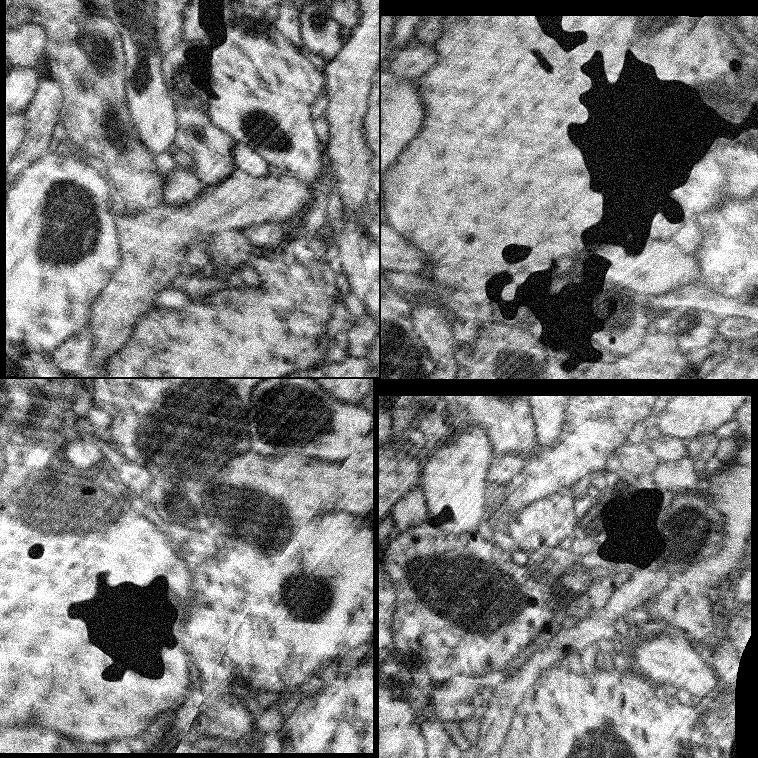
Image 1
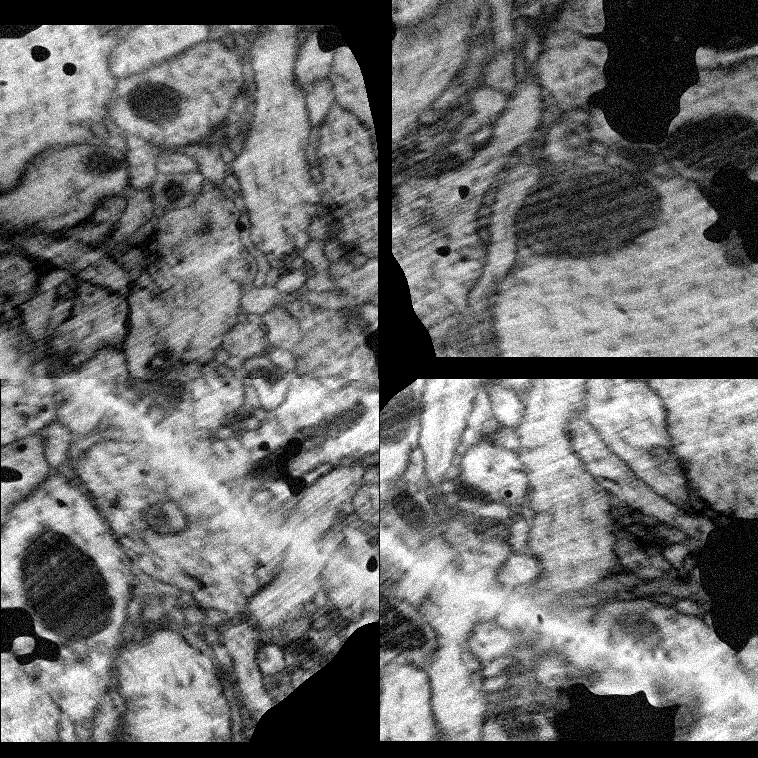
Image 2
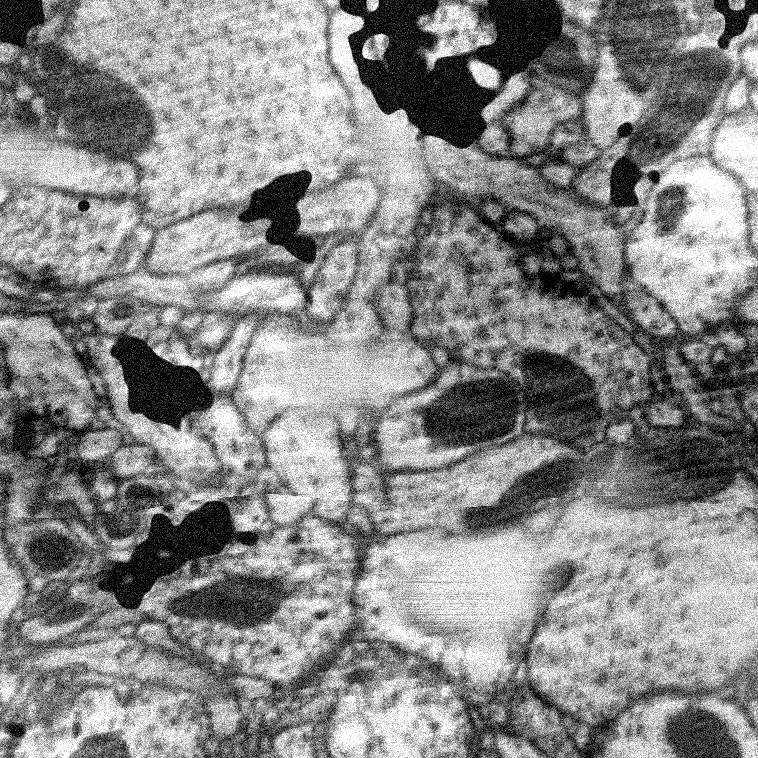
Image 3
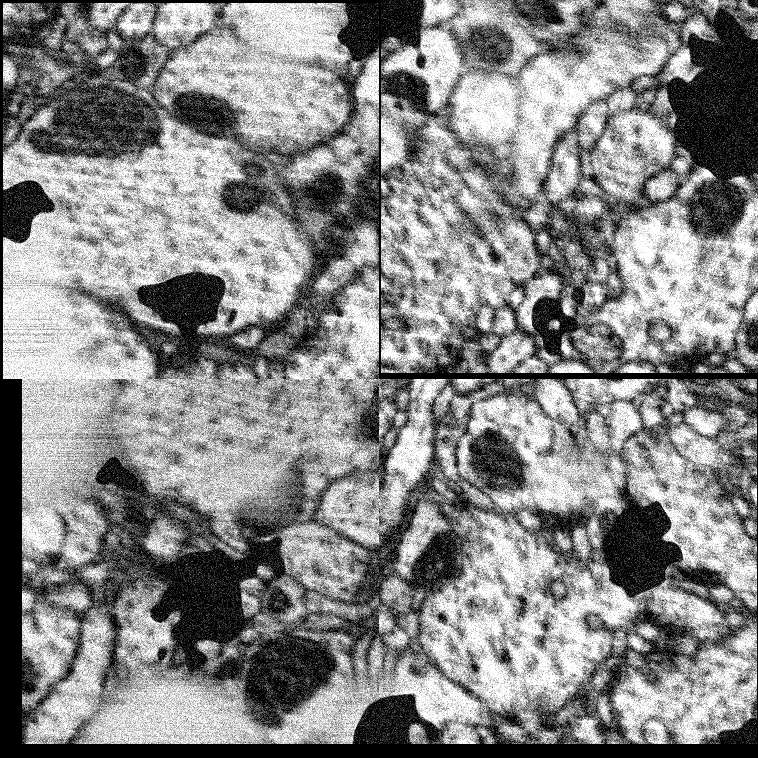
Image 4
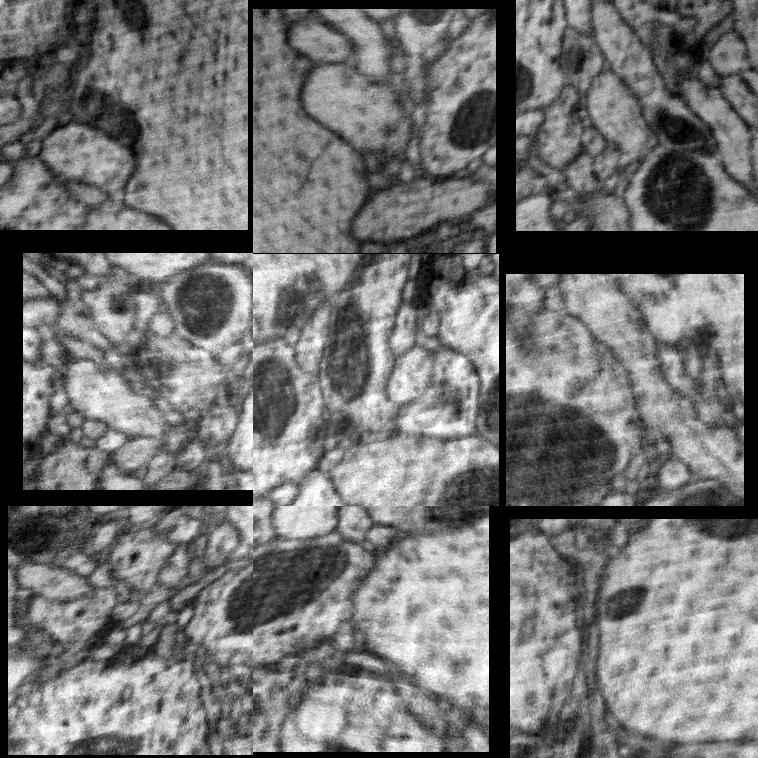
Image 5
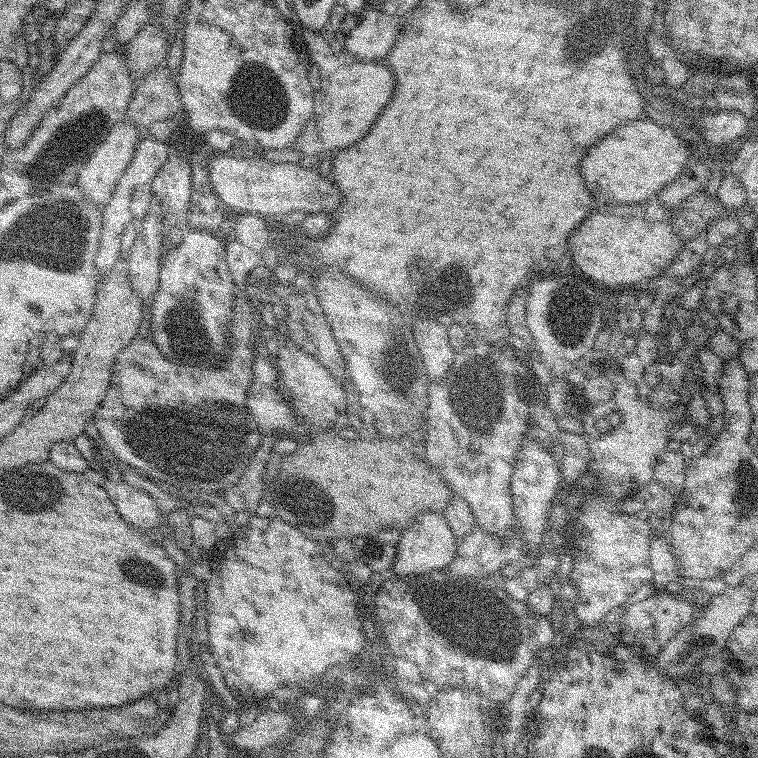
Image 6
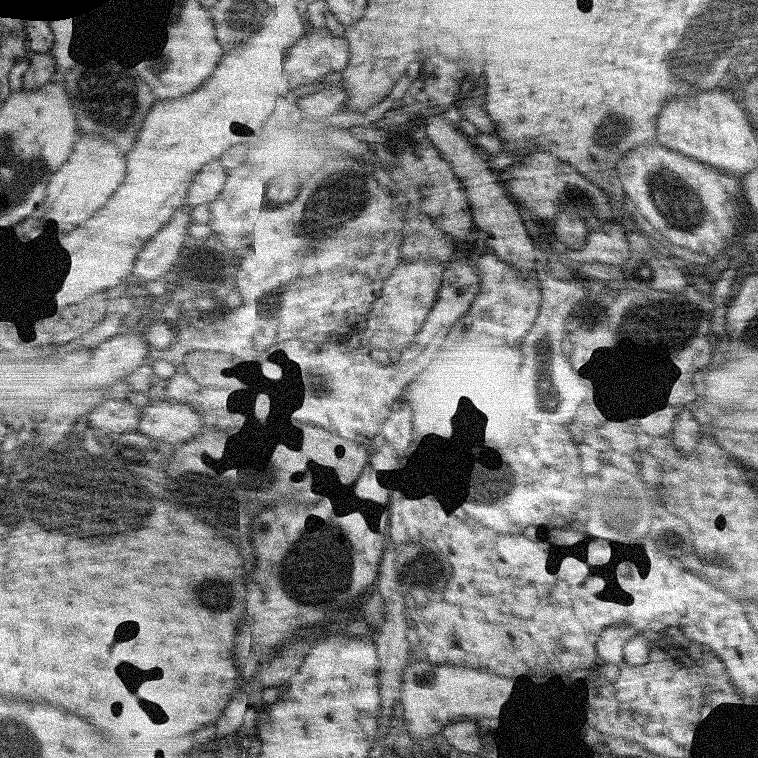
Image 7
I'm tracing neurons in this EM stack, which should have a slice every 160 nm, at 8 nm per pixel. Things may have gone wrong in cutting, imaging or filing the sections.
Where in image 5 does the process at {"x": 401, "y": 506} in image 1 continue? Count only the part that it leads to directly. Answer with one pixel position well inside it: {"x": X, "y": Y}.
{"x": 353, "y": 522}

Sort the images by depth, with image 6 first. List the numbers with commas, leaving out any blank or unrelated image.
6, 5, 1, 3, 2, 7, 4

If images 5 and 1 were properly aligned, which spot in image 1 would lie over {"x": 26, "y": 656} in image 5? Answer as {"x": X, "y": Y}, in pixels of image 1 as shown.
{"x": 675, "y": 654}

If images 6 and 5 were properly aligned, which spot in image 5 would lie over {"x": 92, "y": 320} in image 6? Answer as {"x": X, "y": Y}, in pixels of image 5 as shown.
{"x": 645, "y": 329}

